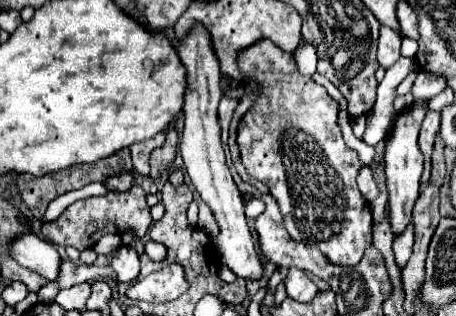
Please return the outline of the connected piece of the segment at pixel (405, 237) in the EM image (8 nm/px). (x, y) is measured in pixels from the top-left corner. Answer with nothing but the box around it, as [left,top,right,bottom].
[393,221,415,267]

